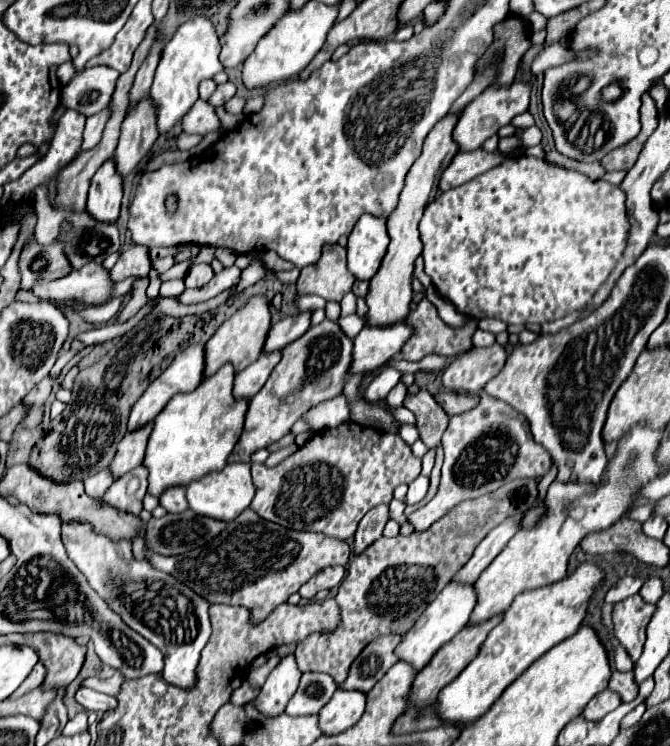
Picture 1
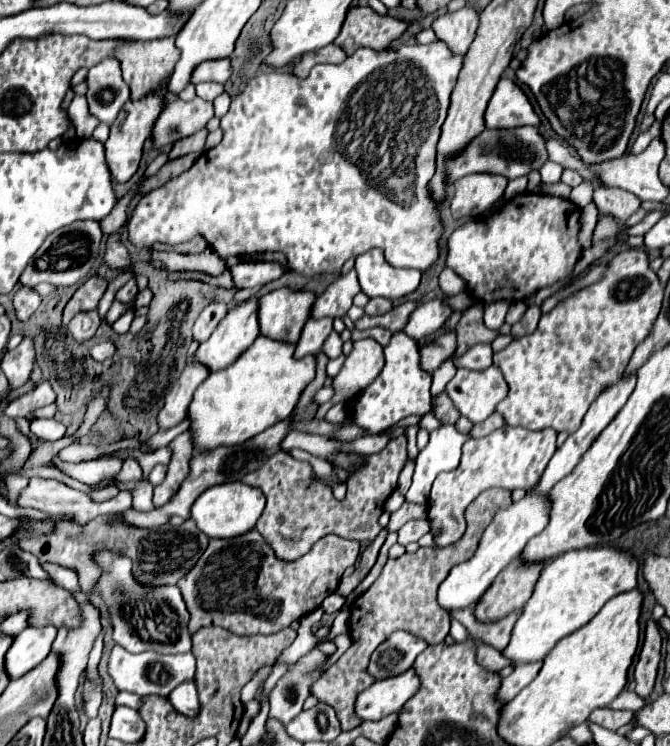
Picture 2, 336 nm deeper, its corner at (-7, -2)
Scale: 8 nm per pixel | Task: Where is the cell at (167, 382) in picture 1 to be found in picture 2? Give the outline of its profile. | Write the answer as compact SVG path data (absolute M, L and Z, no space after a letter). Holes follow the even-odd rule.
M255 298L233 306L209 340L197 348L193 360L205 364L211 372L227 368L231 362L235 362L239 354L243 354L243 350L247 350L259 336L257 308Z

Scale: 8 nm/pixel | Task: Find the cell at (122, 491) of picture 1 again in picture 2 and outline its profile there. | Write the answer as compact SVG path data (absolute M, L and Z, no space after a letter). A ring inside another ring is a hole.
M127 456L125 464L123 464L123 470L119 472L117 480L141 480L141 476L143 476L143 468L137 462L137 458Z

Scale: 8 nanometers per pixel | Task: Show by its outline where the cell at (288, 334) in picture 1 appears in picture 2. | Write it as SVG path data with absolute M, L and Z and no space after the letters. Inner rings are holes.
M349 270L347 274L339 274L329 288L317 298L311 316L313 318L341 318L349 312L349 308L353 306L353 298L361 292L359 282L357 282L357 274L355 270Z

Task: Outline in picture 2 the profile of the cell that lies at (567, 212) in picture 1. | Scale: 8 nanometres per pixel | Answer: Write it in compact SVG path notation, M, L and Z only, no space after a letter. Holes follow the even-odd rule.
M521 194L497 214L467 222L449 236L447 266L457 272L479 302L523 300L543 286L565 278L579 260L577 242L581 210L563 198L547 194Z

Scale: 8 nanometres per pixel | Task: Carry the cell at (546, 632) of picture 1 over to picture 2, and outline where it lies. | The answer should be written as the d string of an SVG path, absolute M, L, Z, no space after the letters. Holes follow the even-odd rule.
M601 546L559 554L543 568L535 592L523 606L523 614L513 628L511 642L503 650L503 656L515 660L515 664L543 660L561 638L585 626L609 598L633 590L637 586L637 572L639 560L623 548Z

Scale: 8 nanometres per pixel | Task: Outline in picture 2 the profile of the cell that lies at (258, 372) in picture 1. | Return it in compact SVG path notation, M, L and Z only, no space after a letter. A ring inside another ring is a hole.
M309 318L301 332L301 338L297 342L295 358L303 358L307 354L317 354L331 332L333 332L333 318L319 318L319 320Z

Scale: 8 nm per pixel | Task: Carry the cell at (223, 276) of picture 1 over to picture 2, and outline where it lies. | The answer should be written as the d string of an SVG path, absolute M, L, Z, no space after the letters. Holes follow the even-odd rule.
M241 262L231 268L231 274L237 288L253 288L281 278L287 270L289 266L279 262Z

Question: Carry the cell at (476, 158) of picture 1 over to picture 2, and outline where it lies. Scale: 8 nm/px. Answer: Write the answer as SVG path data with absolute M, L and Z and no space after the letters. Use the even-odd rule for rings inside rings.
M473 174L453 184L453 196L449 200L453 218L479 216L491 208L507 188L507 178L495 174Z

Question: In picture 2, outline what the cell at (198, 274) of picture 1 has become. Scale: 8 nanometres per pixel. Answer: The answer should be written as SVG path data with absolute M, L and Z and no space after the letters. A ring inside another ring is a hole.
M213 302L207 308L203 308L203 312L199 314L199 318L193 326L193 340L199 342L199 344L205 342L225 314L227 314L227 306L221 304L221 302Z

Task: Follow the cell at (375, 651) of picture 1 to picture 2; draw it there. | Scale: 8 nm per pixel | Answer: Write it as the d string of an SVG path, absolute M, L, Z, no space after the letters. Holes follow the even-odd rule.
M401 630L393 632L379 648L373 652L369 662L369 674L377 680L403 674L415 662L415 658L427 648L427 642Z

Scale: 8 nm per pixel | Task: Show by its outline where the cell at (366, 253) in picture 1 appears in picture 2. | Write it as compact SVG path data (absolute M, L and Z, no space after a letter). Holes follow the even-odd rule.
M377 248L357 256L355 270L361 282L361 290L369 298L399 300L415 292L421 280L419 270L393 268L389 262L385 262L385 256Z

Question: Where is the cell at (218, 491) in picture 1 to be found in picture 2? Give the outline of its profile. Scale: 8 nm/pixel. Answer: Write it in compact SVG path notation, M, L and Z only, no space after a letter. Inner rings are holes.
M227 482L211 486L195 500L195 504L191 506L191 520L195 520L197 528L209 538L235 538L237 534L245 534L255 528L263 508L265 496L259 488L247 486L243 482Z

